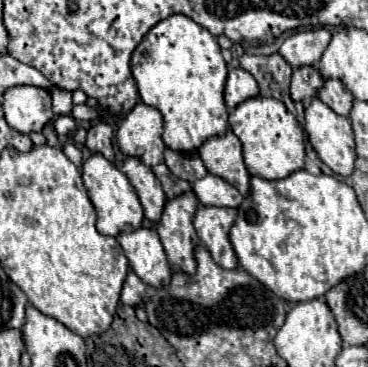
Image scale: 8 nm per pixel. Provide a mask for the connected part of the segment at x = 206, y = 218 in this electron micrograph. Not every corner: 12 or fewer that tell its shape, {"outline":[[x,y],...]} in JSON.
{"outline":[[204,207],[194,229],[212,259],[236,269],[228,241],[236,209]]}

